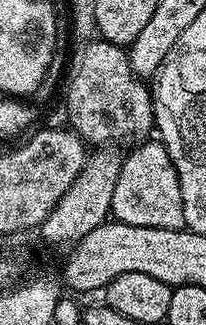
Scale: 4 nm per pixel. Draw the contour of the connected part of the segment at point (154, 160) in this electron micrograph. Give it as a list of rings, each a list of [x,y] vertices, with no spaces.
[[[151,141],[138,143],[132,149],[135,151],[124,157],[121,176],[117,176],[117,184],[113,188],[111,214],[114,221],[137,224],[141,228],[184,229],[185,216],[177,168],[173,168],[173,160],[162,141]]]

